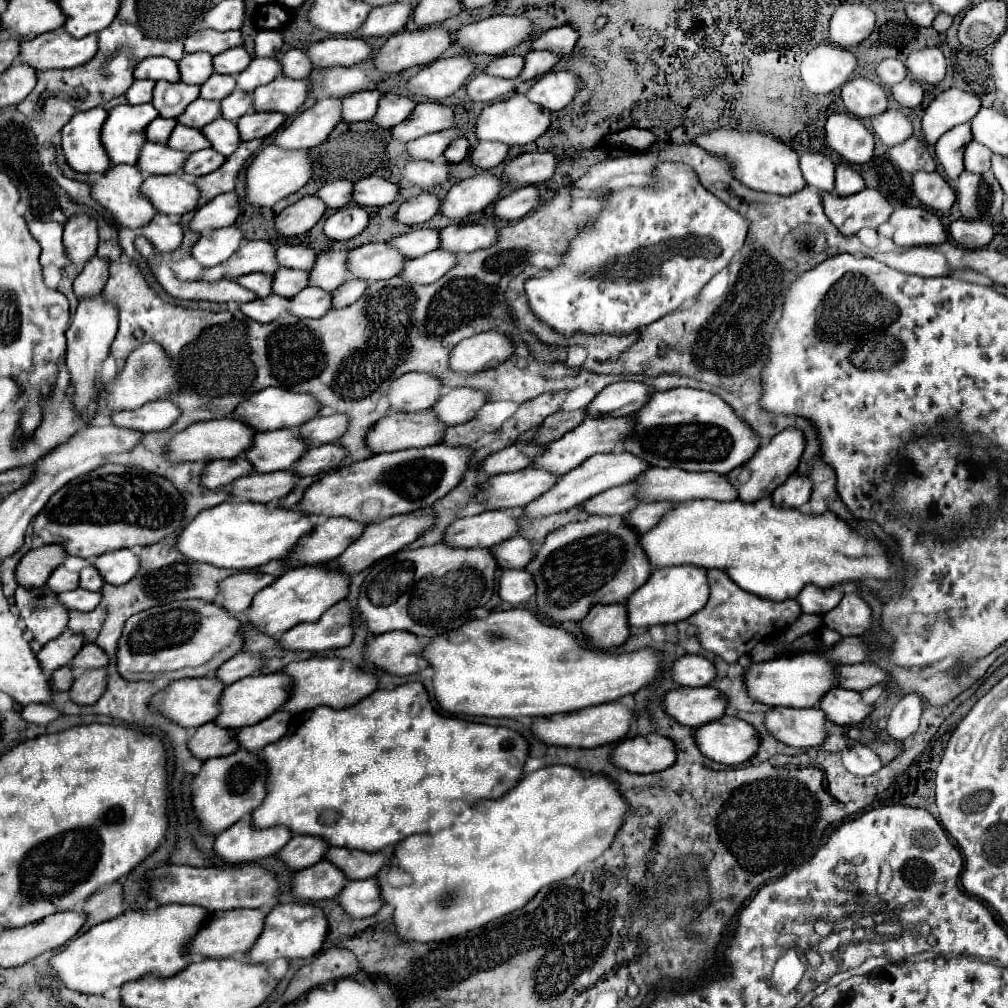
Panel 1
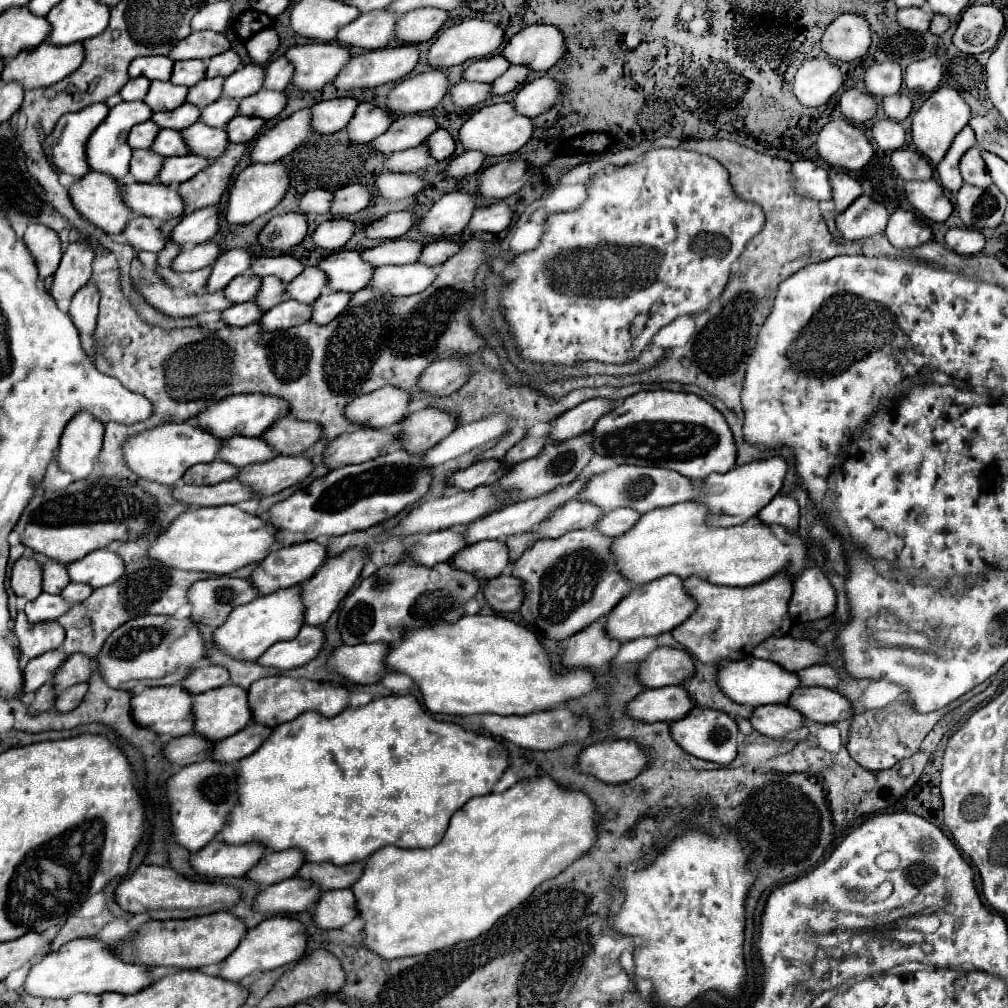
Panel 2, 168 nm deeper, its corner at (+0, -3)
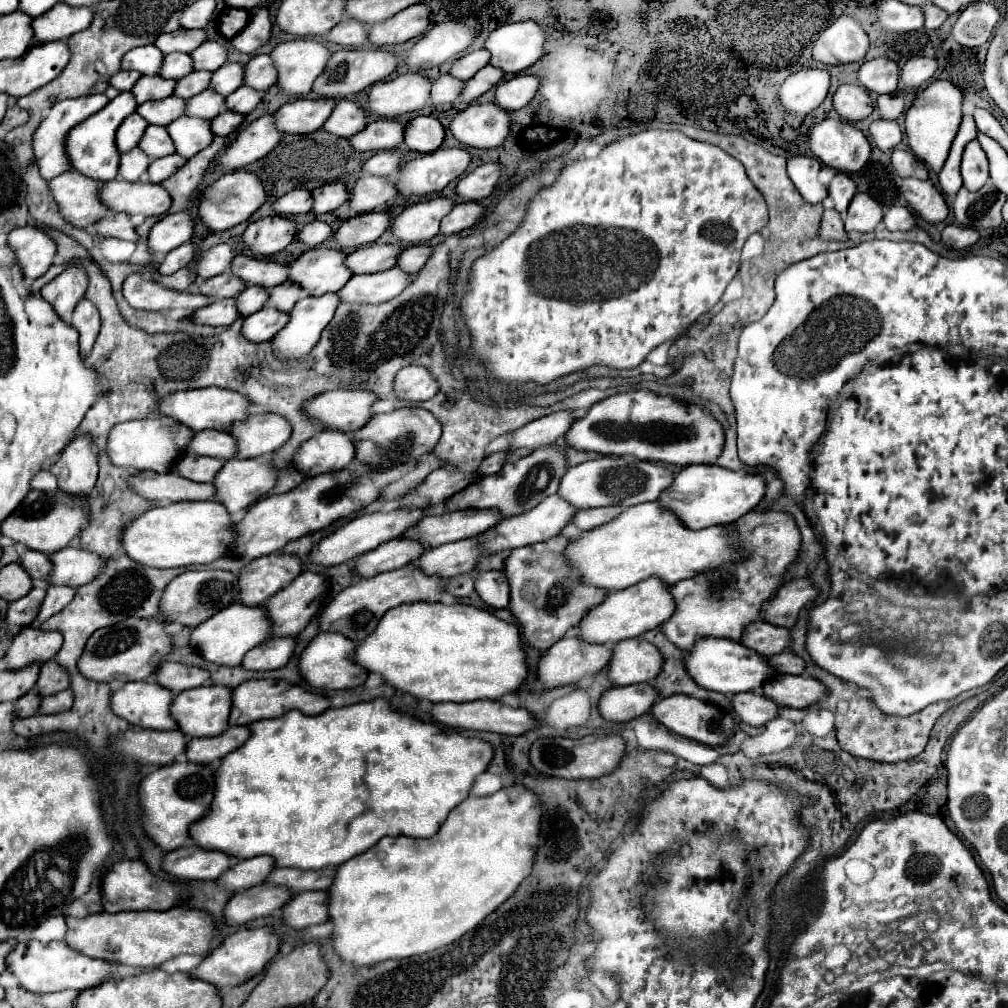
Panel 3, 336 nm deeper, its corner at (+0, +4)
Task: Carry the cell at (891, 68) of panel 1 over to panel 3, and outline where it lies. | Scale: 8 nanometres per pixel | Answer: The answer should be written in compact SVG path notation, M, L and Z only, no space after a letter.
M889 58L863 62L859 68L859 84L875 94L893 94L899 82L899 68Z

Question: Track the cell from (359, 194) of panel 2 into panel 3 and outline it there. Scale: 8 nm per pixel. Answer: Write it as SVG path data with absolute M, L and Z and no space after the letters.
M327 184L321 188L315 188L311 192L313 196L313 214L323 214L339 208L341 204L347 202L347 188L343 184Z

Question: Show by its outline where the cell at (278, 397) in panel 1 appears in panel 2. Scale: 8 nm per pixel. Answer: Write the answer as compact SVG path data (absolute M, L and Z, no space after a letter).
M247 393L247 395L231 395L231 397L225 397L223 401L211 405L197 417L197 423L201 427L209 429L211 433L217 433L219 439L229 439L235 435L261 437L281 417L287 417L287 413L289 413L289 403L285 399L273 397L273 395L263 395L263 393Z

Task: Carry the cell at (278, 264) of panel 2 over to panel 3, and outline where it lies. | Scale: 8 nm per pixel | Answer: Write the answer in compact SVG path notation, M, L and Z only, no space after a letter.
M239 254L231 262L231 274L243 280L247 286L261 286L269 290L287 280L287 266Z

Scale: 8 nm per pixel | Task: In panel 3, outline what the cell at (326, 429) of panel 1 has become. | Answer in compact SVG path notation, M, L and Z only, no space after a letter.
M249 414L245 420L233 422L229 434L237 442L235 458L259 458L283 446L291 426L279 414Z

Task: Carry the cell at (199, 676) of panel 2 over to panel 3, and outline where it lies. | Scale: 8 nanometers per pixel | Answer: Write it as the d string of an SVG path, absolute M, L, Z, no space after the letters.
M161 662L155 670L155 682L171 692L183 692L189 688L203 686L209 680L209 674L205 670L177 664L177 662Z

